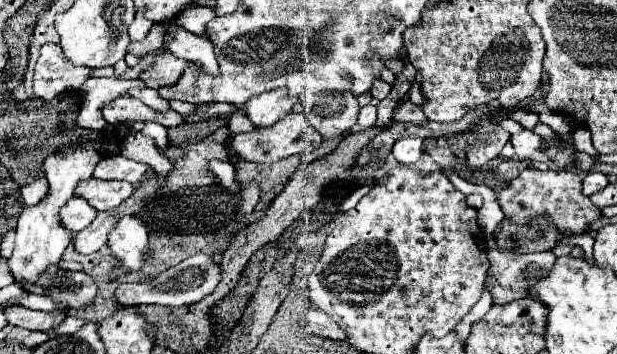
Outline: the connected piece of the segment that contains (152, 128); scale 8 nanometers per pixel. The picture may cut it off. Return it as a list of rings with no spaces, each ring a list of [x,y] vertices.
[[[145,121],[145,127],[143,127],[141,133],[147,135],[147,137],[151,137],[151,139],[155,139],[155,143],[159,147],[167,147],[169,145],[167,143],[167,129],[163,125],[155,123],[155,121]]]

